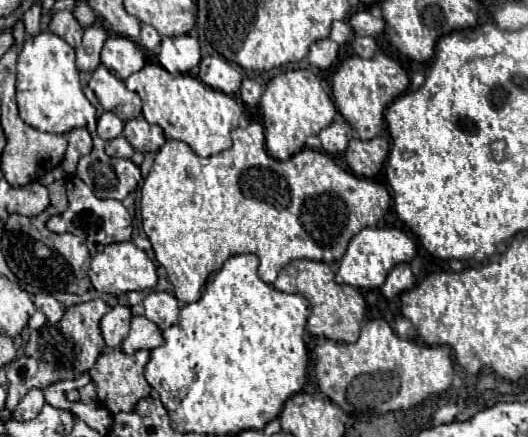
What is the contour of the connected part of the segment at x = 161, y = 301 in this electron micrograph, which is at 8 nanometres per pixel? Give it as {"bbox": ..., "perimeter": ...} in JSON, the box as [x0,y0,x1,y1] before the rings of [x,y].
{"bbox":[143,292,179,330],"perimeter":[[[149,292],[143,300],[145,318],[155,322],[161,330],[177,324],[179,300],[169,292]]]}

